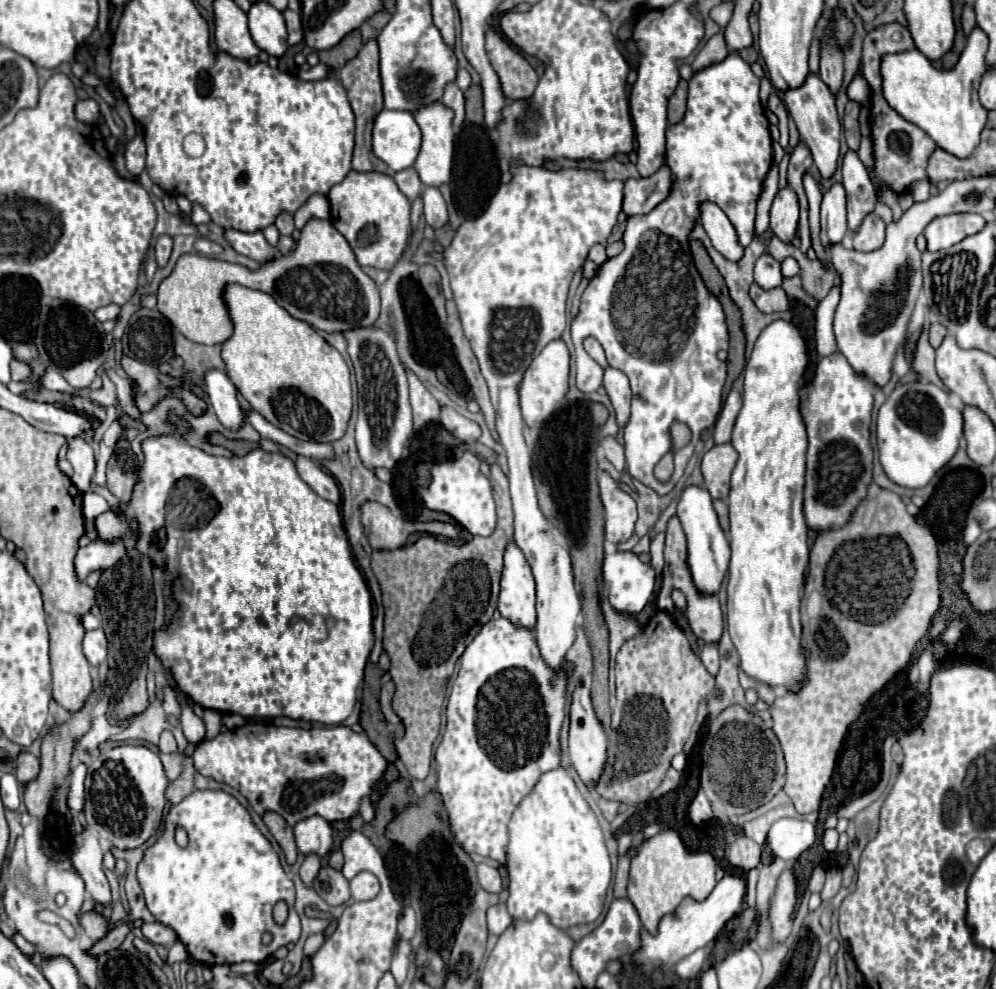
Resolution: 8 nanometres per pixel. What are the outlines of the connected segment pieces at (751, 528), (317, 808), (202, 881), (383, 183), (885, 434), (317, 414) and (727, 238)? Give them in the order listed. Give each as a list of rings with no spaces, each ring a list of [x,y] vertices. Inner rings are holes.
[[[776,320],[774,324],[768,324],[762,334],[758,336],[752,356],[746,362],[744,368],[744,406],[736,418],[734,432],[732,432],[732,446],[738,452],[738,462],[732,472],[732,488],[728,496],[728,508],[730,508],[730,548],[732,548],[732,558],[730,558],[730,568],[728,568],[728,632],[730,638],[738,650],[740,656],[740,668],[756,682],[762,682],[772,688],[784,688],[786,692],[800,692],[804,682],[806,682],[806,656],[802,648],[802,624],[800,624],[800,598],[802,598],[802,588],[804,588],[804,572],[808,566],[808,528],[804,522],[804,512],[802,512],[802,488],[804,488],[804,466],[806,466],[806,430],[798,412],[798,388],[802,384],[804,370],[808,366],[808,352],[806,352],[806,342],[798,328],[786,320]]]
[[[248,722],[240,728],[220,732],[212,740],[202,740],[192,754],[192,762],[202,776],[214,778],[216,782],[228,784],[234,790],[238,790],[256,814],[264,816],[266,812],[276,812],[290,826],[296,826],[300,820],[306,820],[310,816],[322,816],[330,824],[354,818],[360,812],[360,804],[364,798],[372,800],[374,794],[378,798],[382,796],[382,792],[378,792],[376,788],[388,768],[386,758],[376,750],[376,746],[368,740],[364,732],[358,734],[342,724],[288,728],[262,722]]]
[[[196,790],[170,810],[164,826],[164,836],[146,850],[142,862],[138,864],[138,882],[142,886],[148,910],[158,922],[174,928],[178,940],[186,946],[192,960],[206,966],[246,960],[264,962],[280,946],[288,946],[298,940],[300,918],[294,910],[294,884],[284,874],[270,842],[260,834],[248,810],[242,808],[234,796],[222,790]],[[178,826],[188,832],[188,848],[180,848],[174,842],[174,830]],[[280,900],[288,904],[288,920],[284,926],[278,926],[272,920],[272,908]],[[264,932],[272,934],[270,946],[262,944]]]
[[[350,170],[346,178],[328,192],[328,200],[332,214],[330,222],[348,240],[360,266],[392,270],[400,262],[412,236],[412,204],[390,174]]]
[[[922,380],[898,384],[878,410],[876,420],[880,464],[886,476],[910,490],[924,488],[934,474],[954,458],[962,438],[962,424],[962,410],[950,404],[946,390]]]
[[[238,284],[226,286],[234,334],[222,344],[228,378],[270,424],[308,442],[336,442],[352,414],[350,372],[342,356],[306,322],[294,320],[270,294]]]
[[[702,204],[702,226],[712,240],[712,246],[730,262],[738,262],[744,256],[744,248],[738,242],[738,234],[728,216],[716,204]]]

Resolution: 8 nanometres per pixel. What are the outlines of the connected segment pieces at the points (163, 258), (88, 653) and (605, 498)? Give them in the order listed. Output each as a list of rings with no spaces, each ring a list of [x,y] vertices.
[[[160,236],[156,242],[156,260],[158,266],[164,268],[168,264],[168,258],[172,254],[172,238],[170,236]]]
[[[102,628],[96,630],[88,630],[84,634],[84,656],[88,658],[90,664],[98,666],[106,660],[106,652],[108,652],[108,642],[106,642],[106,634]]]
[[[608,472],[600,474],[600,496],[606,512],[606,540],[612,544],[630,540],[638,520],[634,498]]]

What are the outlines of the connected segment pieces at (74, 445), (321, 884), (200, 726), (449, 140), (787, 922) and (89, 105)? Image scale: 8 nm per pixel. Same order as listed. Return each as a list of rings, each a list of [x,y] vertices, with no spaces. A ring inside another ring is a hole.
[[[68,440],[68,460],[74,468],[72,474],[72,482],[76,484],[76,488],[80,492],[88,492],[90,490],[90,480],[94,476],[94,450],[88,444],[82,444],[82,440]]]
[[[330,866],[320,868],[320,872],[314,880],[314,890],[330,906],[340,906],[350,900],[348,880],[342,876],[342,872],[332,870]]]
[[[188,704],[182,706],[182,714],[180,714],[180,726],[182,726],[182,732],[186,736],[188,742],[192,744],[198,744],[202,738],[204,738],[204,722],[202,718],[198,718],[192,708]]]
[[[442,102],[430,104],[426,108],[420,108],[414,114],[420,130],[422,130],[422,148],[420,154],[414,162],[416,172],[420,174],[420,180],[424,186],[436,186],[440,188],[442,184],[450,182],[452,176],[452,154],[454,154],[454,132],[452,132],[452,112],[446,108]]]
[[[792,864],[778,878],[778,888],[770,902],[770,924],[774,930],[774,938],[778,942],[786,940],[792,930],[792,912],[796,906],[796,880],[792,874]]]
[[[92,98],[78,100],[78,104],[76,104],[76,116],[78,116],[78,120],[82,120],[82,122],[86,122],[86,124],[94,124],[96,118],[100,116],[98,102],[92,100]]]

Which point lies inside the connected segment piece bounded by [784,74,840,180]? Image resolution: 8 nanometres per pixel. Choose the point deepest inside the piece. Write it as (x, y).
(812, 107)

